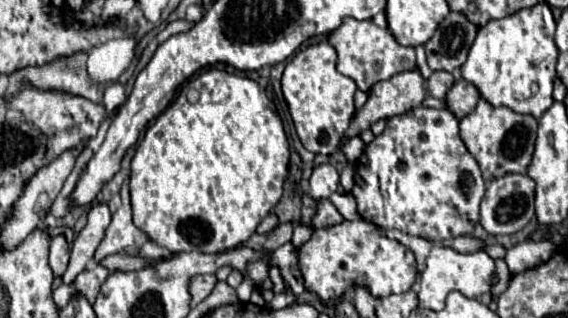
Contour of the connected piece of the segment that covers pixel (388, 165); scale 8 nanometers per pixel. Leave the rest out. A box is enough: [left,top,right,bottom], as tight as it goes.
[352,106,484,242]

